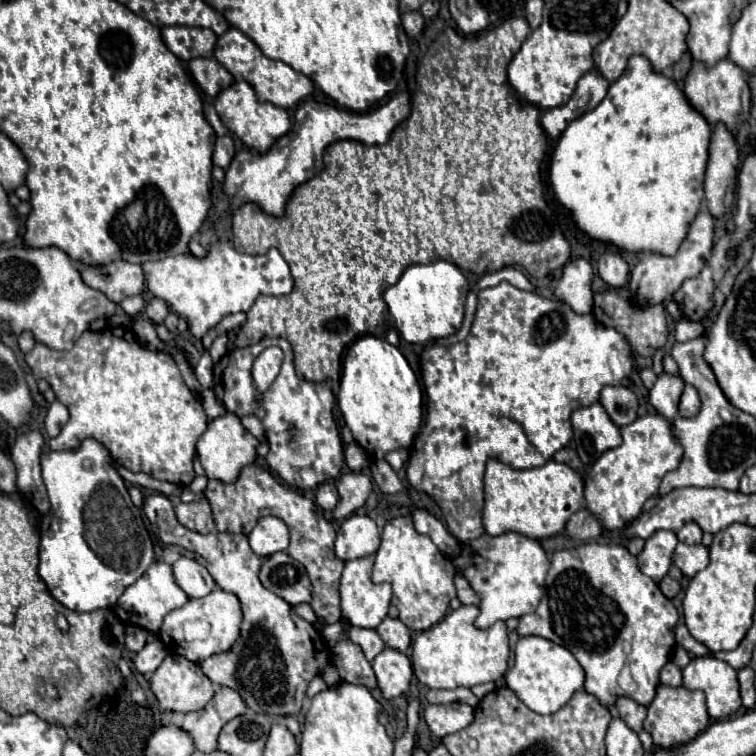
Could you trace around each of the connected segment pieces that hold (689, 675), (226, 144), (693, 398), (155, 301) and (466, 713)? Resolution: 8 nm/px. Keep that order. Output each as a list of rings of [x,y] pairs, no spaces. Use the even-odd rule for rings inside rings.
[[[711,654],[693,658],[683,668],[683,686],[705,692],[707,712],[715,720],[729,718],[741,708],[737,670]]]
[[[223,136],[223,138],[217,138],[215,142],[215,150],[213,150],[213,164],[215,166],[221,166],[221,168],[227,168],[231,158],[233,158],[235,150],[233,150],[233,140],[229,136]]]
[[[687,384],[685,390],[683,390],[683,394],[681,394],[681,402],[679,402],[679,416],[693,418],[699,410],[701,410],[699,394],[697,394],[697,390],[691,384]]]
[[[151,298],[151,302],[147,302],[145,314],[151,318],[151,322],[161,324],[161,322],[165,320],[165,316],[169,314],[169,306],[167,306],[167,302],[161,300],[161,298]]]
[[[441,704],[425,706],[425,722],[429,726],[431,738],[441,740],[447,734],[459,732],[473,722],[473,708],[469,704]]]

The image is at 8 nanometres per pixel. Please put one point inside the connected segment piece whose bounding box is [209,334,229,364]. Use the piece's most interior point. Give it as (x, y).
(219, 347)

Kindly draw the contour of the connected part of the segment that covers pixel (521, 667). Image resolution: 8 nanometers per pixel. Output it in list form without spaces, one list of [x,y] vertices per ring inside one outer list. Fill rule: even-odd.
[[[521,636],[515,644],[515,664],[505,672],[507,688],[511,688],[533,712],[537,714],[553,714],[563,708],[571,696],[583,688],[583,668],[575,660],[575,656],[541,636]]]

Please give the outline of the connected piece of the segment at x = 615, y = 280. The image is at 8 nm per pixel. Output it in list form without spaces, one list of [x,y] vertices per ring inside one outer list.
[[[605,252],[605,254],[599,258],[597,270],[599,270],[599,276],[601,276],[609,286],[621,288],[621,286],[627,284],[629,266],[627,266],[627,262],[625,262],[617,252]]]

